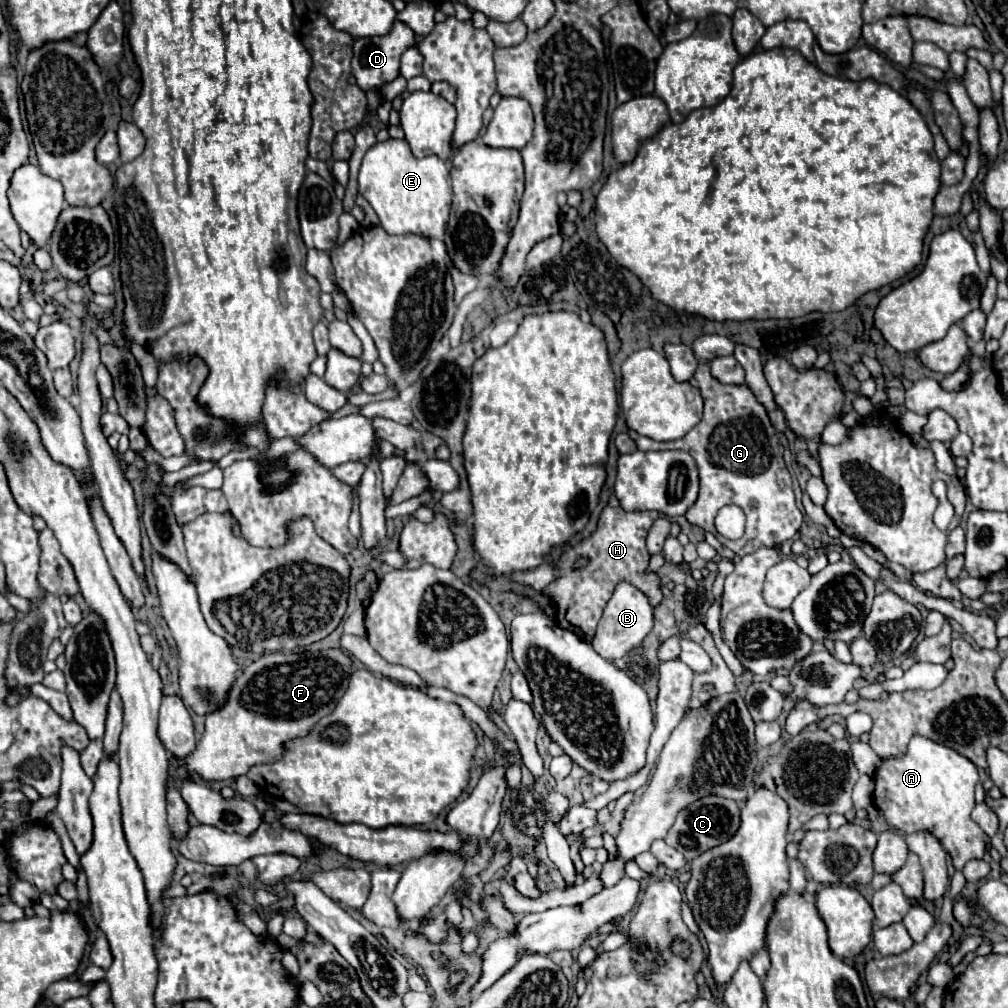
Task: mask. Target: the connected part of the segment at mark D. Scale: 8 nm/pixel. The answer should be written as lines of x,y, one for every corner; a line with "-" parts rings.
394,21
390,33
386,35
376,35
376,37
362,37
354,41
354,57
352,57
352,73
356,77
356,83
360,89
378,89
382,83
392,81
398,77
398,63
400,55
416,45
416,35
414,31
404,25
402,21

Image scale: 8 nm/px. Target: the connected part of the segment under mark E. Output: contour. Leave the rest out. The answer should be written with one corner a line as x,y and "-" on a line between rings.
386,139
372,145
360,167
358,191
376,211
380,225
392,235
420,233
424,237
442,237
448,223
452,189
448,181
448,165
436,155
416,159
404,139

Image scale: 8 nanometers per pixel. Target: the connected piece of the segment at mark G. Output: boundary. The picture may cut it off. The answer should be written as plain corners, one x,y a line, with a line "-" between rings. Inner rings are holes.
700,363
690,379
704,399
702,421
692,427
682,439
658,443
630,431
642,451
664,451
682,449
690,453
698,465
700,493
698,501
686,511
686,519
718,537
722,545
732,549
736,555
752,553
760,547
776,547
794,535
802,527
802,511
796,507
792,475
782,459
784,447
778,433
774,431
768,413
748,385
720,385
710,373
708,363
-
724,505
738,505
746,515
746,531
740,539
730,541
722,537
714,527
714,517

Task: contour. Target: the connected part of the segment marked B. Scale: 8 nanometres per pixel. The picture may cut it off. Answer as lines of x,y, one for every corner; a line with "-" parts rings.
622,581
616,585
614,595
604,609
596,635
592,637
590,643
604,659
614,661
614,659
620,659
624,653
628,653
632,647
640,645
640,641
650,633
650,629
652,629
652,605
648,597
632,583

